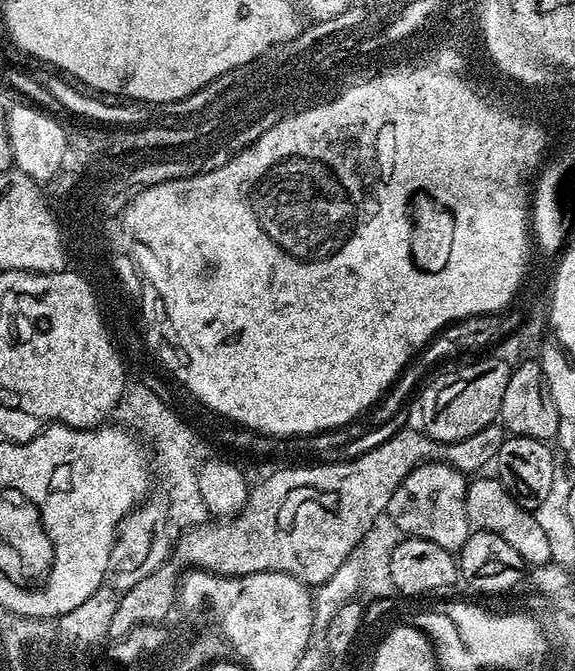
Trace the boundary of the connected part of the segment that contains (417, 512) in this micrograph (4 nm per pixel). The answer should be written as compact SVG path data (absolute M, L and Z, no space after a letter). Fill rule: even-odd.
M419 464L412 472L406 474L406 478L398 486L398 490L394 490L394 498L390 498L387 519L392 519L392 524L398 531L404 532L405 537L417 536L426 542L434 542L438 546L442 546L447 552L455 553L468 540L470 535L470 525L468 522L468 485L465 473L459 472L454 466L445 464L443 468L427 468L425 464ZM428 472L452 472L452 476L448 476L448 480L452 480L452 484L444 484L444 492L432 492L432 488L428 488L428 484L436 484L436 480L428 480Z

